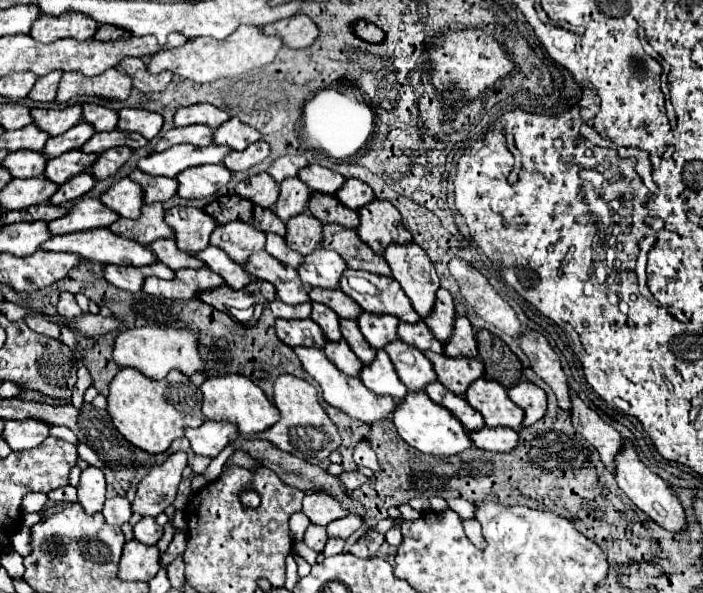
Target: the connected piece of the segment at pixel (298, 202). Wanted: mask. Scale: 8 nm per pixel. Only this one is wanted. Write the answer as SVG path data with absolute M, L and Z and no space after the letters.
M298 177L284 179L280 183L280 197L276 201L276 215L286 223L290 217L296 217L308 209L310 187Z

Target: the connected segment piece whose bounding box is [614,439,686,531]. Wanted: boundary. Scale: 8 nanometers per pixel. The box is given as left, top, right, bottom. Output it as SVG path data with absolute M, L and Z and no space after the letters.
M624 439L622 443L622 453L618 453L618 457L614 457L614 465L616 465L616 483L618 487L630 497L630 501L640 507L650 519L658 521L658 525L662 525L668 531L682 531L686 527L686 517L684 517L684 509L680 505L680 501L670 493L670 487L664 479L660 479L656 473L652 473L638 457L636 447L632 445L632 441Z

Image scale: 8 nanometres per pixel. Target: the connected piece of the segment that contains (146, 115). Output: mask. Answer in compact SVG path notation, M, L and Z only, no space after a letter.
M120 109L118 111L118 129L122 131L136 131L146 139L152 139L162 129L162 115L146 109Z

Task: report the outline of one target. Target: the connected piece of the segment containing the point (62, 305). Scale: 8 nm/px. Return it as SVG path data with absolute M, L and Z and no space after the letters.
M66 291L60 293L60 299L58 299L58 315L60 317L80 317L82 315L82 309L76 305L72 293L66 293Z

